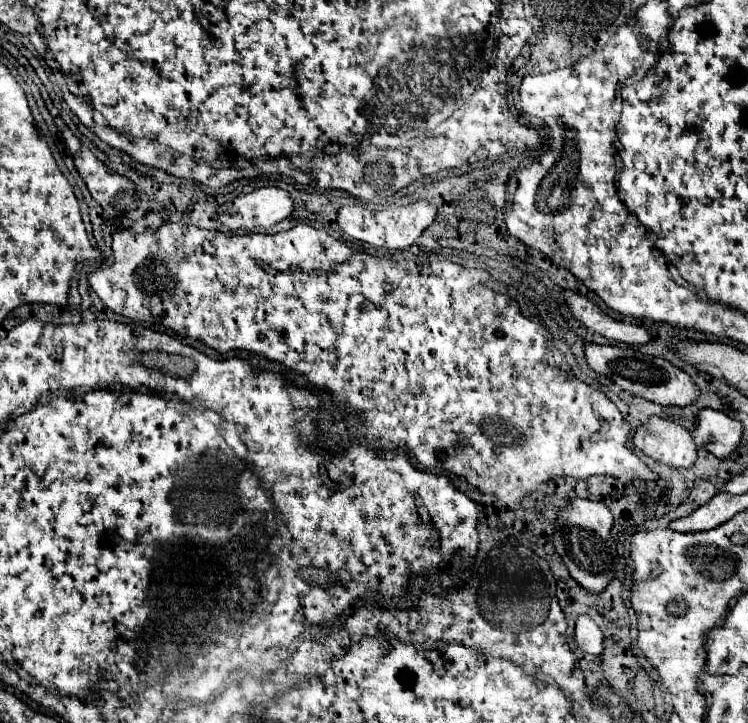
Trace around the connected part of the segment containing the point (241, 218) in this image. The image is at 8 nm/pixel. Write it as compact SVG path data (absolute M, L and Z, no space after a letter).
M264 186L222 204L216 214L230 232L272 228L292 214L292 198L286 190Z

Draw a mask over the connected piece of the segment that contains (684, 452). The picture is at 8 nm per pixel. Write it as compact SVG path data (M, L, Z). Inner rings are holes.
M652 416L646 424L640 424L632 442L650 458L674 468L690 468L698 456L688 430L660 416Z

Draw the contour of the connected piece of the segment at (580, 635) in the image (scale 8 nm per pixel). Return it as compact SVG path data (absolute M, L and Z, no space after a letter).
M578 616L576 630L574 630L574 642L576 646L586 654L602 654L604 650L604 636L602 630L596 626L596 622L588 616Z

